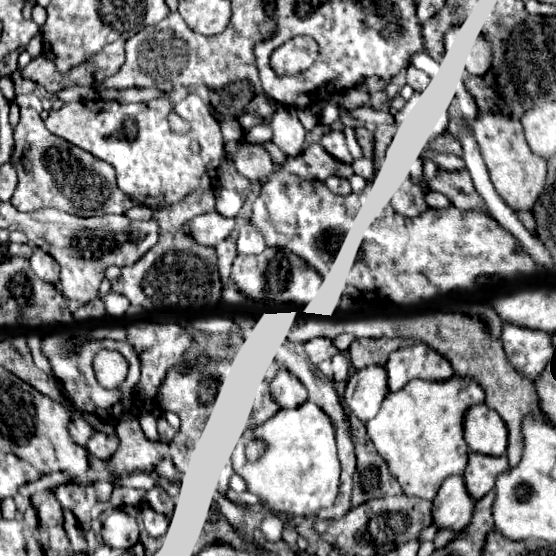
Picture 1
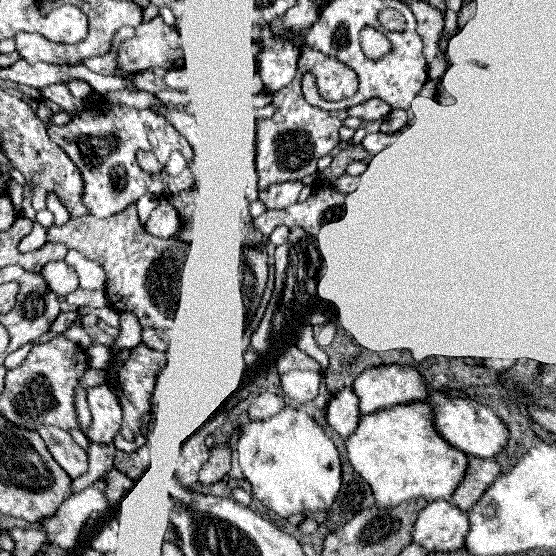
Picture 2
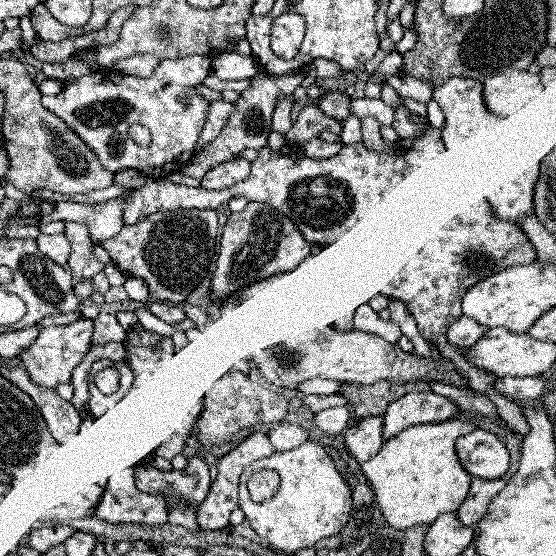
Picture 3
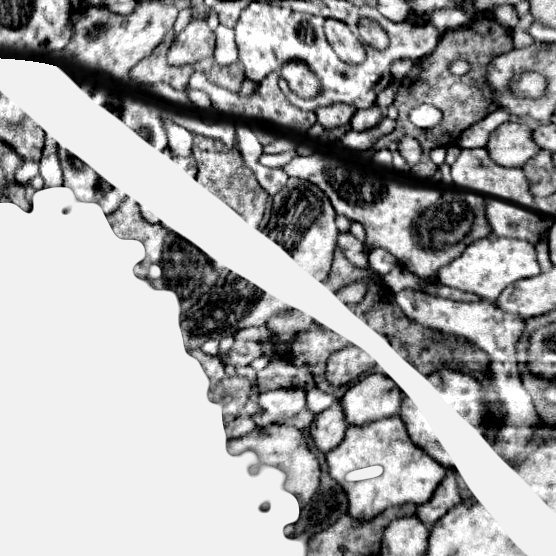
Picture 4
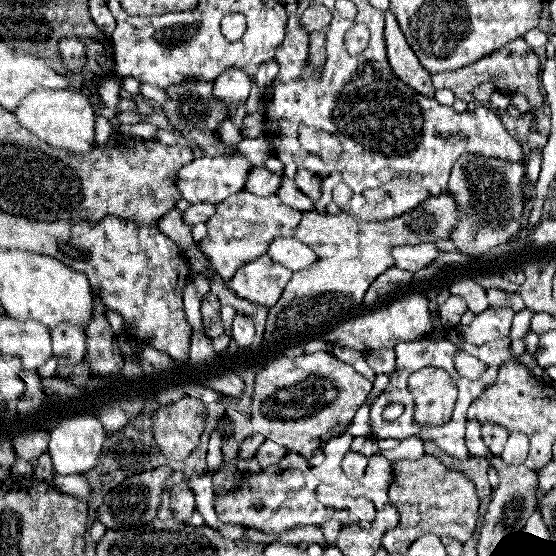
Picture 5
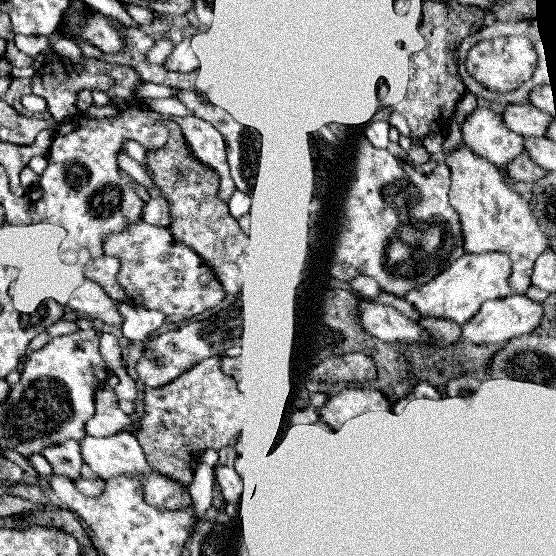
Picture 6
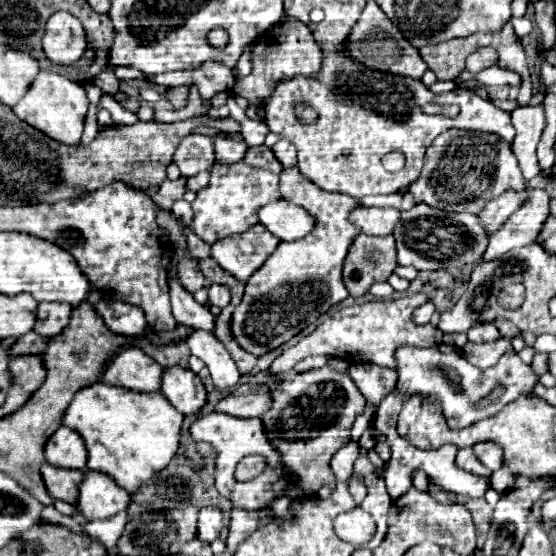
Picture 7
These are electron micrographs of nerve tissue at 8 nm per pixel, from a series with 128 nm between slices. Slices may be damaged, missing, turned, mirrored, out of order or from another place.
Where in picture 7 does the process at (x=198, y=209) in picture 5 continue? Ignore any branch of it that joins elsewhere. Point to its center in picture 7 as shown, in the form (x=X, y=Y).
(x=195, y=184)

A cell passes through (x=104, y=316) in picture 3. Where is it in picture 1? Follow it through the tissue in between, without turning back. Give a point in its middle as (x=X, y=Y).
(x=74, y=374)

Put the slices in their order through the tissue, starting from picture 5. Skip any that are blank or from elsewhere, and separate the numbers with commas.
5, 7, 1, 3, 2, 4, 6

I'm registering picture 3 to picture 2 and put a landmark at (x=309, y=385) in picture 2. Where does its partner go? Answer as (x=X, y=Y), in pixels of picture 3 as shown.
(x=325, y=425)

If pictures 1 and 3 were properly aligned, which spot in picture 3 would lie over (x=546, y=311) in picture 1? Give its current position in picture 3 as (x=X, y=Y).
(x=546, y=350)

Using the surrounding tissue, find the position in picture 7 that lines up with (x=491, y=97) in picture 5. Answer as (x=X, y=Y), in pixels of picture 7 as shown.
(x=476, y=77)

